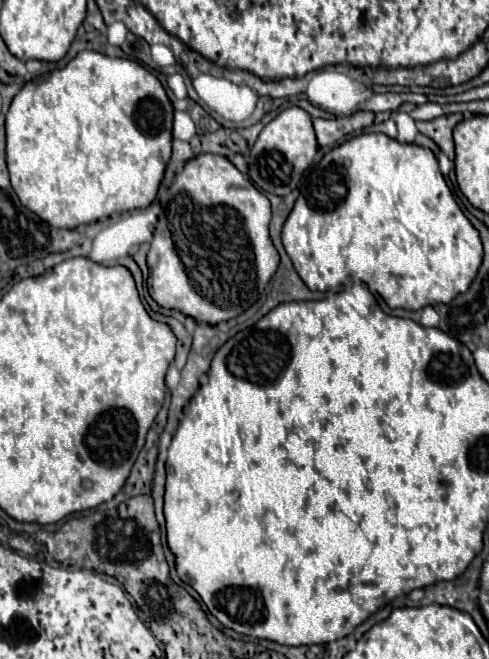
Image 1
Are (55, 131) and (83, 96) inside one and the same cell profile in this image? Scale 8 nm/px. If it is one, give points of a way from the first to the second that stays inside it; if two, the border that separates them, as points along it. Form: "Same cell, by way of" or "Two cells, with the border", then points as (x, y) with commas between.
Same cell, by way of (65, 109)

